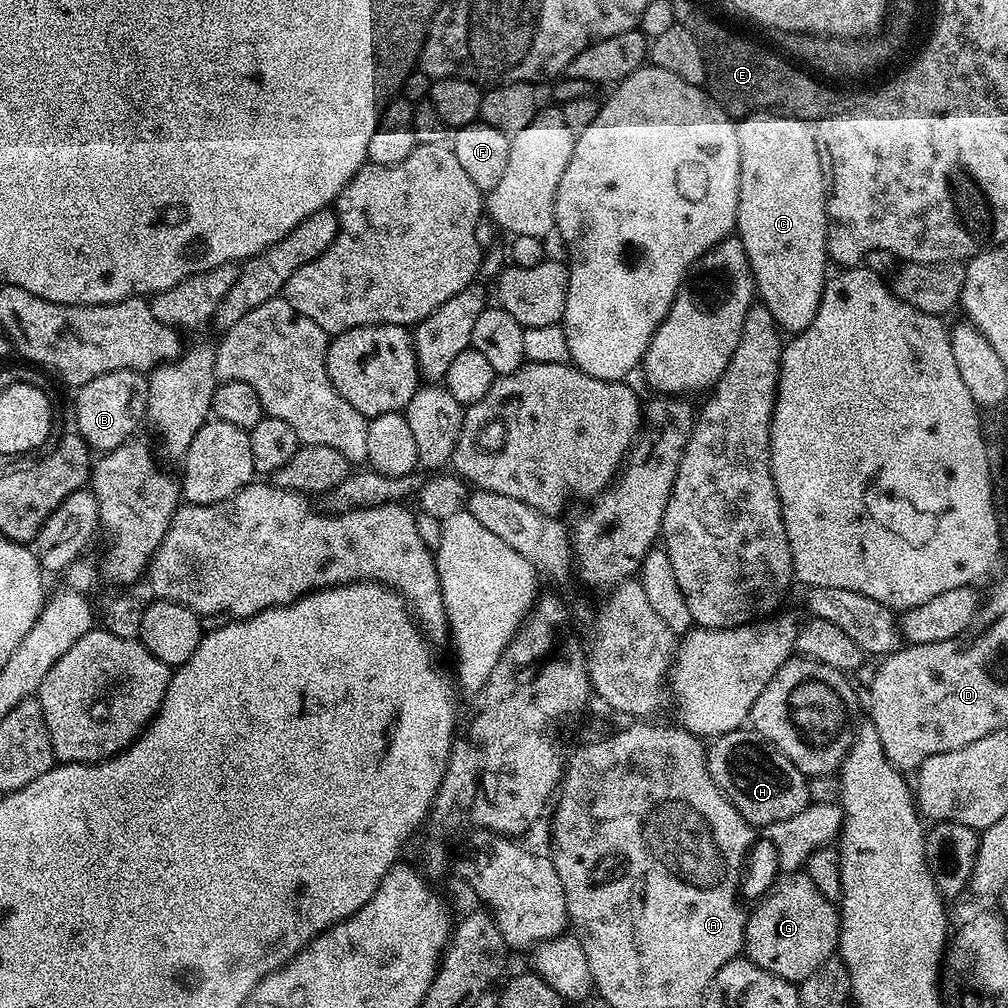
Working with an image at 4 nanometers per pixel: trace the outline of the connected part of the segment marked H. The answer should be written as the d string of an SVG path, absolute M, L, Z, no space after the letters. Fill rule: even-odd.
M755 730L722 732L707 745L710 778L728 795L737 810L754 826L767 826L794 818L810 803L809 777L799 772L770 741Z

